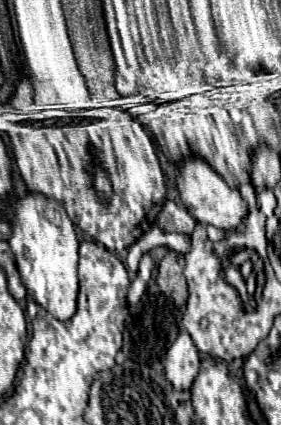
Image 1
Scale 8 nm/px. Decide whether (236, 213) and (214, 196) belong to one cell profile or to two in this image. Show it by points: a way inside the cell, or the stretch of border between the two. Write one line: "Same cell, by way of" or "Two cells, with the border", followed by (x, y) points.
Same cell, by way of (226, 202)

